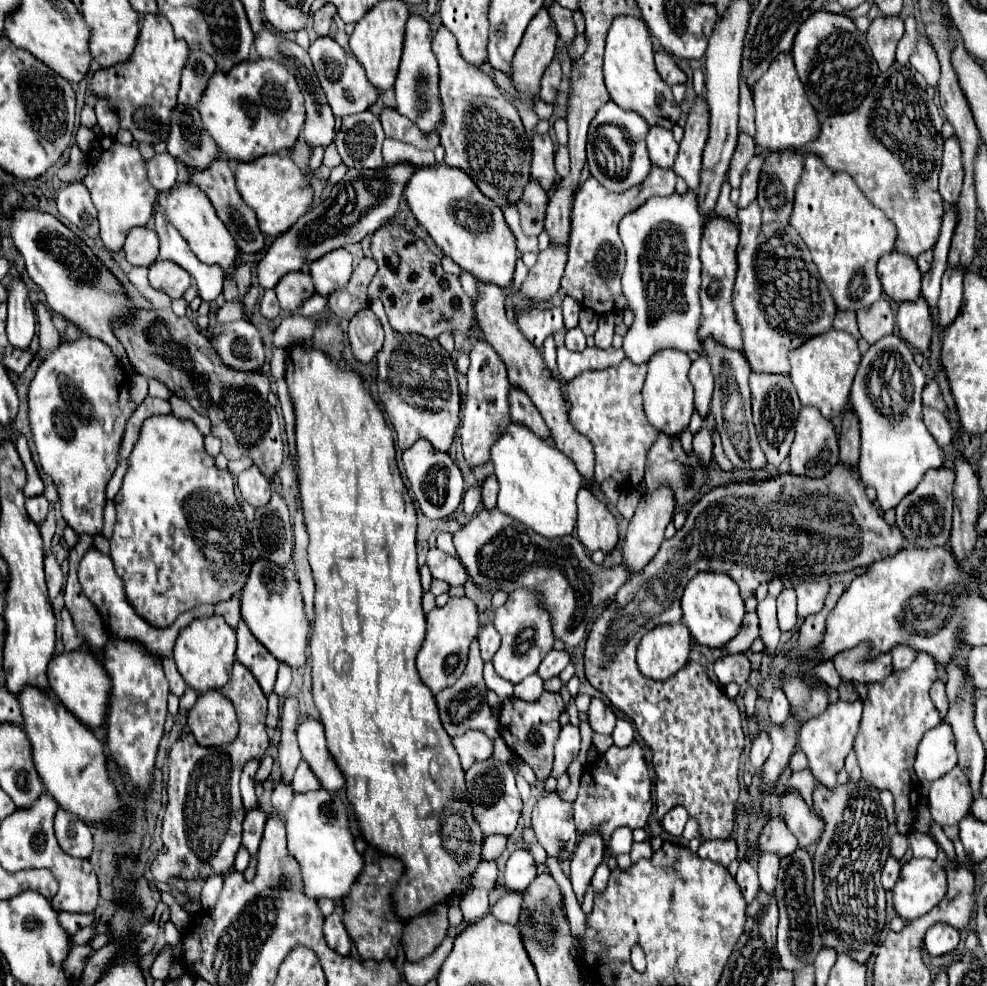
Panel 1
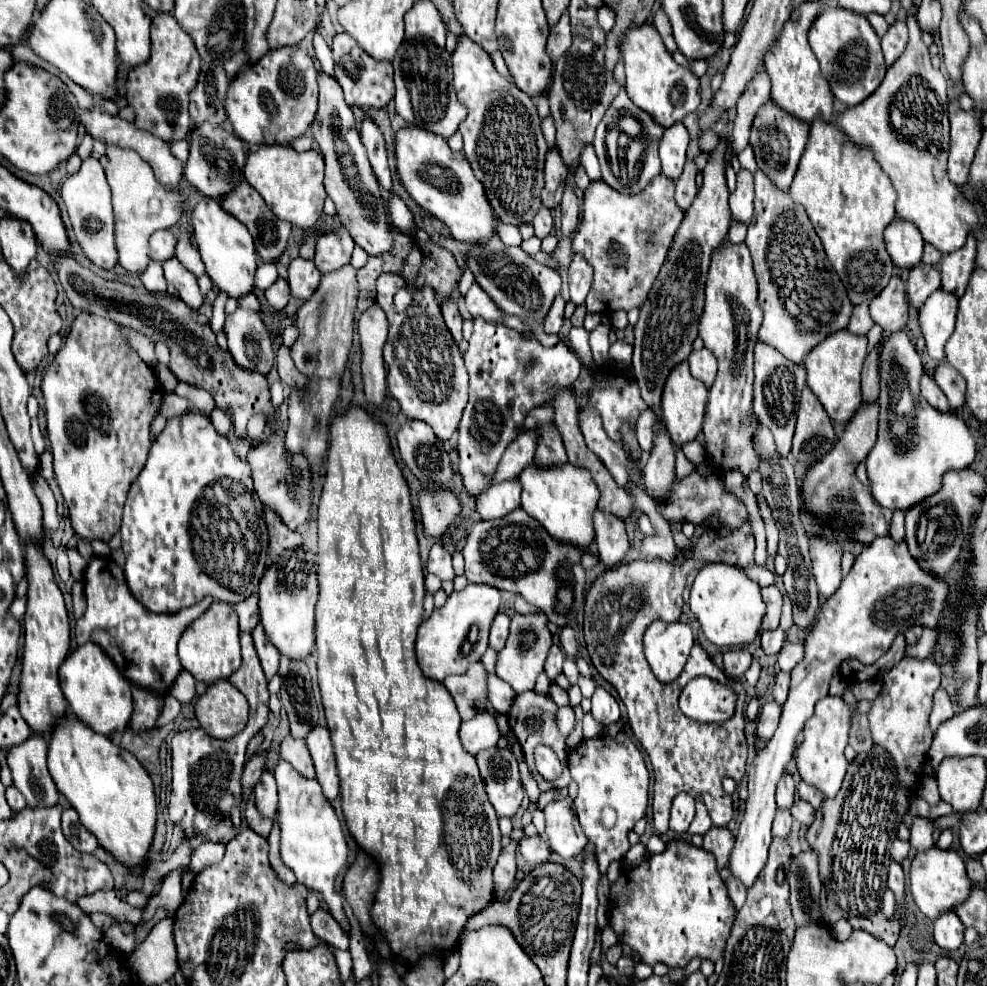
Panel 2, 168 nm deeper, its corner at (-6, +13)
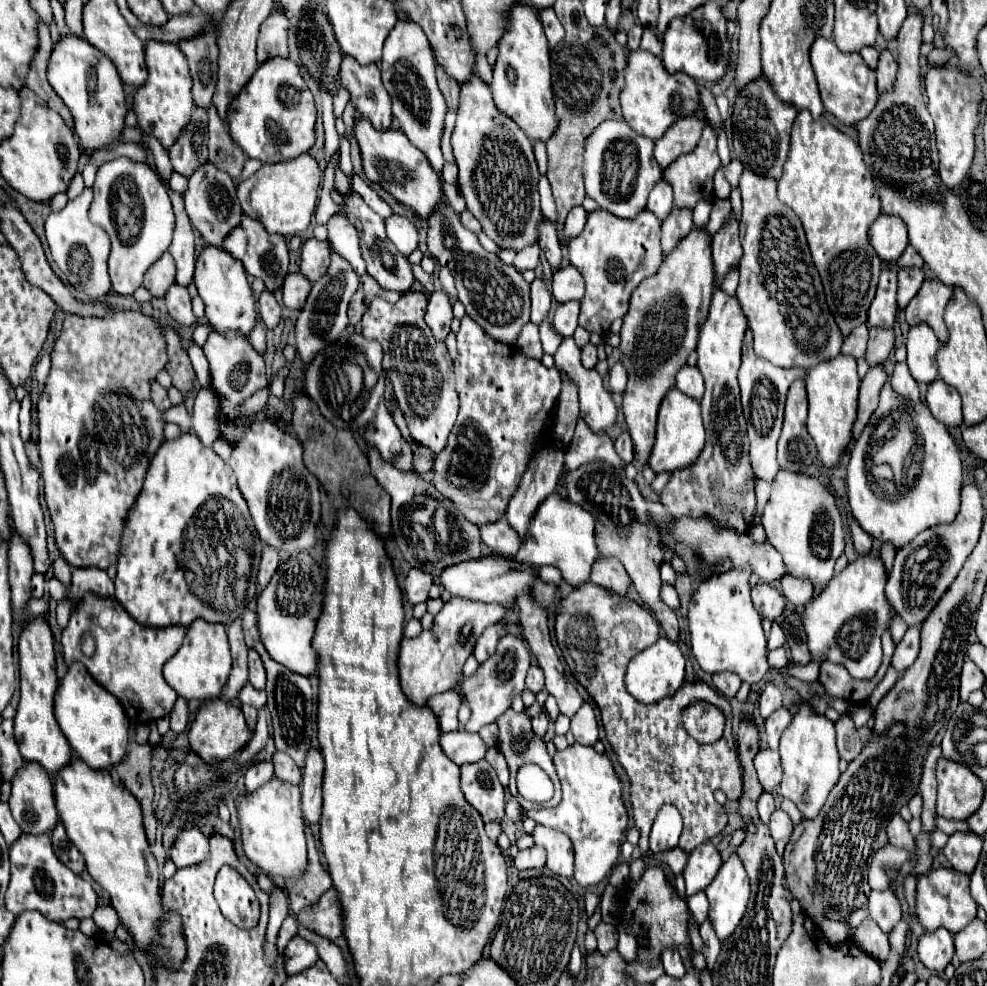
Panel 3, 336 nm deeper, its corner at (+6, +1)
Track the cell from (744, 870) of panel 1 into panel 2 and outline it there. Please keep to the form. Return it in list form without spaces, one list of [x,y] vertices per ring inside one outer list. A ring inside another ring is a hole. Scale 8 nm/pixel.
[[[729,877],[729,879],[725,881],[725,885],[727,885],[727,893],[729,893],[729,897],[731,897],[731,903],[733,903],[735,911],[739,911],[739,909],[743,907],[743,903],[745,903],[747,889],[745,889],[735,877]]]

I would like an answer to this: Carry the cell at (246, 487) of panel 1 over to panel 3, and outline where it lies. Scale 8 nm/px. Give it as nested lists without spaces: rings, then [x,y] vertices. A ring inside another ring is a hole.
[[[255,419],[247,435],[229,457],[245,497],[253,523],[263,543],[289,553],[299,553],[315,545],[315,525],[321,517],[319,483],[303,463],[301,443],[267,419]]]

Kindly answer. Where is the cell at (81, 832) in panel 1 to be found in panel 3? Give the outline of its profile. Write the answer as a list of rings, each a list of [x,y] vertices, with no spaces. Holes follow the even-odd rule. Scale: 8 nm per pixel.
[[[57,823],[55,829],[51,831],[51,843],[53,843],[53,851],[55,851],[57,859],[63,865],[67,865],[73,873],[79,875],[85,869],[85,861],[83,861],[81,853],[77,851],[77,847],[67,839],[63,823]]]

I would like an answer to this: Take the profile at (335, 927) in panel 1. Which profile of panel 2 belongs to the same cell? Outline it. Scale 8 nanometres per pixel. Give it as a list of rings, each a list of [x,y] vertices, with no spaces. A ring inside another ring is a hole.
[[[317,909],[311,915],[311,929],[317,939],[335,947],[335,949],[349,949],[349,937],[343,933],[339,923],[329,915],[325,909]]]

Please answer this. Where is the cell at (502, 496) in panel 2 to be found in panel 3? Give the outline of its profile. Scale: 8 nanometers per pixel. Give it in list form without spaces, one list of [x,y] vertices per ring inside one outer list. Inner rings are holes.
[[[499,515],[497,523],[479,525],[479,535],[491,551],[503,557],[513,557],[521,545],[519,535],[515,535],[515,529],[507,523],[505,515]]]

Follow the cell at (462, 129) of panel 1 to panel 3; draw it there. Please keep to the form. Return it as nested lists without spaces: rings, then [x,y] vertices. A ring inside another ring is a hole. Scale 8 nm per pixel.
[[[479,73],[471,75],[467,83],[461,83],[457,123],[451,135],[451,147],[455,161],[459,165],[459,189],[467,201],[467,209],[479,219],[487,237],[491,237],[503,249],[517,249],[517,251],[527,247],[529,243],[535,243],[537,223],[541,219],[541,207],[537,193],[539,169],[533,155],[533,145],[527,139],[527,135],[523,135],[523,129],[509,115],[503,115],[495,107],[491,89],[487,83],[483,83],[483,79],[479,79]]]

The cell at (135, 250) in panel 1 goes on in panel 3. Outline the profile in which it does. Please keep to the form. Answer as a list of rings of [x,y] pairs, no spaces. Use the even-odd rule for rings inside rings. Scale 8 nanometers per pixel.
[[[163,253],[143,277],[143,287],[149,289],[155,297],[165,297],[167,287],[175,281],[175,263],[169,253]]]

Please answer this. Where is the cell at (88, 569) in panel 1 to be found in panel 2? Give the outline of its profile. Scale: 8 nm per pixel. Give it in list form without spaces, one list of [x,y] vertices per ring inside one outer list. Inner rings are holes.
[[[93,557],[87,565],[85,577],[85,599],[87,609],[83,617],[77,619],[75,625],[75,641],[79,645],[91,641],[91,631],[101,629],[105,633],[105,641],[97,641],[101,649],[111,657],[111,661],[117,665],[117,669],[123,673],[123,677],[129,683],[135,683],[137,687],[143,687],[147,691],[153,691],[159,697],[167,697],[171,685],[175,683],[177,675],[181,673],[179,657],[177,657],[177,641],[185,627],[197,619],[201,613],[209,609],[213,599],[203,599],[183,611],[177,611],[175,615],[155,615],[149,613],[129,591],[123,569],[111,559],[111,557]]]

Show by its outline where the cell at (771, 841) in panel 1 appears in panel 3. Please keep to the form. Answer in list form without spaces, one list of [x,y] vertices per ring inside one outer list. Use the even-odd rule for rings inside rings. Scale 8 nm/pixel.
[[[763,747],[759,755],[755,755],[755,769],[757,777],[765,791],[775,791],[775,787],[781,783],[781,763],[779,753]]]

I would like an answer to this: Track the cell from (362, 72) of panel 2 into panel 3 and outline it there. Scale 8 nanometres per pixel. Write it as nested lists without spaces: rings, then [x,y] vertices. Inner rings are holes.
[[[343,55],[343,67],[339,69],[339,85],[343,89],[349,91],[349,101],[355,105],[355,111],[369,119],[371,125],[379,131],[385,131],[389,129],[391,125],[391,97],[387,95],[383,83],[381,83],[381,75],[379,75],[379,69],[377,65],[359,65],[355,59],[351,59],[349,55]]]

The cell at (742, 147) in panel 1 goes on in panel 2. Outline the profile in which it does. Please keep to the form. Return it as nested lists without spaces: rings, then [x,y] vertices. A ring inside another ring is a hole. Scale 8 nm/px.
[[[761,63],[757,67],[757,73],[753,75],[753,79],[747,85],[747,91],[743,91],[743,95],[737,101],[737,117],[735,117],[735,125],[733,125],[733,147],[735,147],[735,157],[731,167],[735,171],[739,171],[739,161],[737,161],[737,153],[743,151],[749,143],[749,131],[751,131],[751,123],[755,117],[755,111],[767,101],[771,91],[771,81],[767,75],[765,65]]]

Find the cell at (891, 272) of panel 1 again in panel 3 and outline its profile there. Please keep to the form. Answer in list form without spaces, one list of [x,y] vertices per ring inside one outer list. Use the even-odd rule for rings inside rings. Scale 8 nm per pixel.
[[[883,213],[871,225],[869,239],[871,239],[875,253],[887,263],[897,261],[901,257],[901,253],[905,251],[905,247],[909,245],[905,223],[899,217],[883,215]]]

